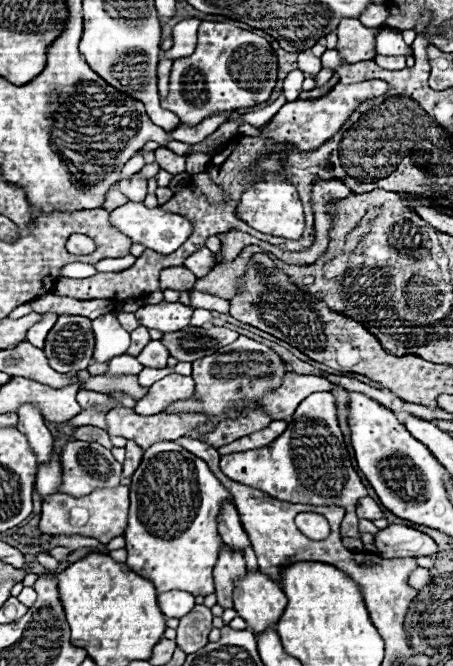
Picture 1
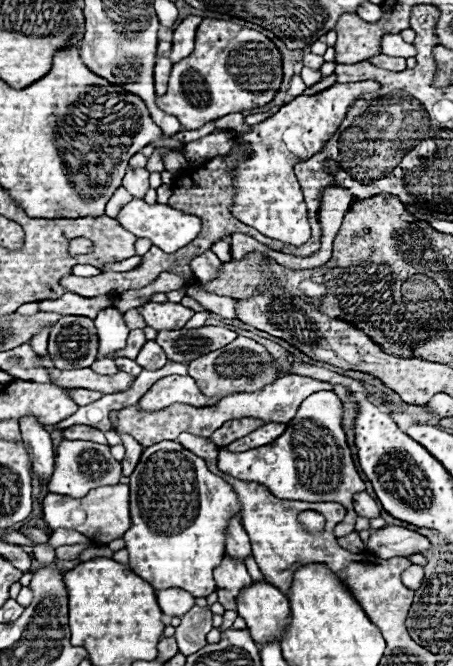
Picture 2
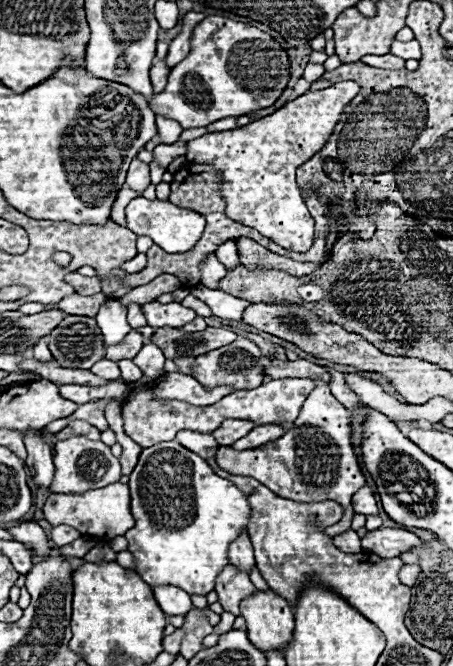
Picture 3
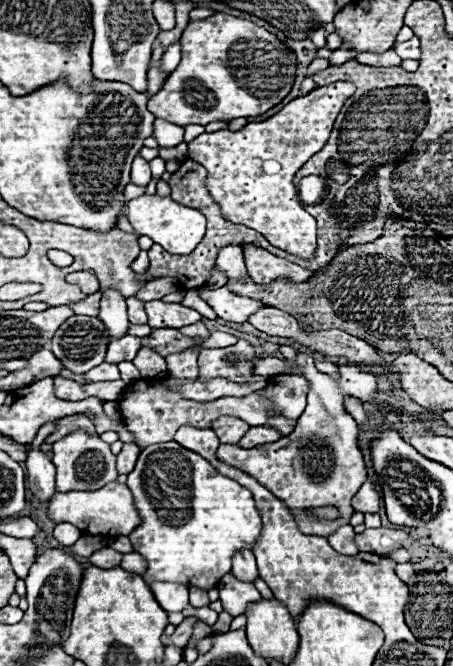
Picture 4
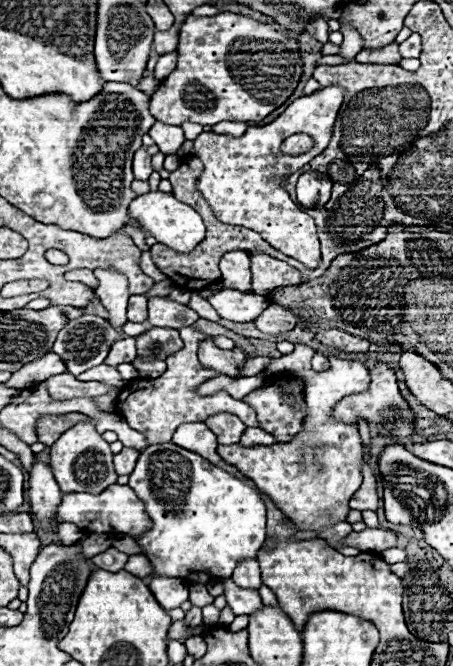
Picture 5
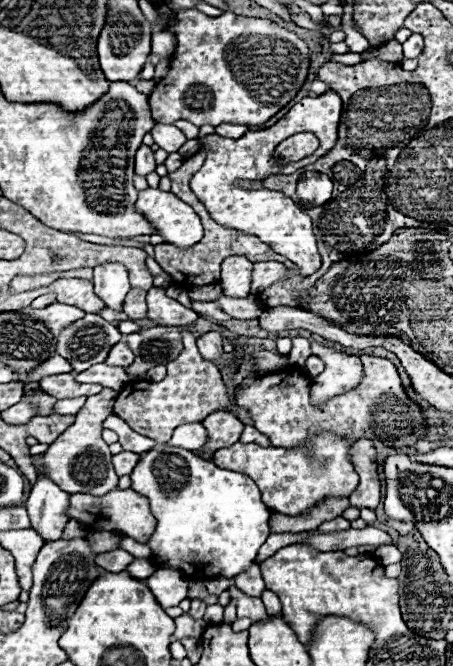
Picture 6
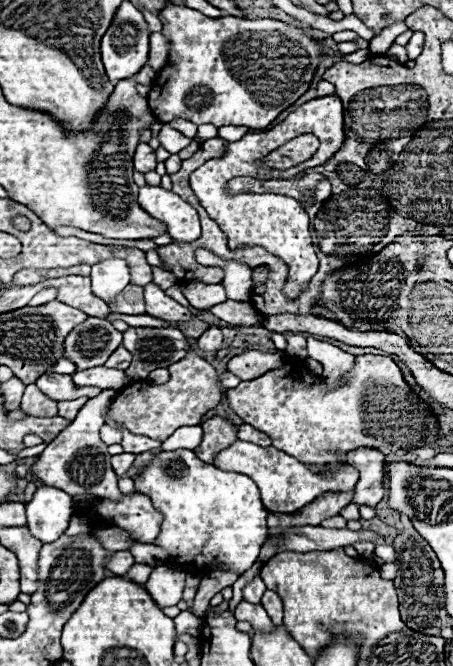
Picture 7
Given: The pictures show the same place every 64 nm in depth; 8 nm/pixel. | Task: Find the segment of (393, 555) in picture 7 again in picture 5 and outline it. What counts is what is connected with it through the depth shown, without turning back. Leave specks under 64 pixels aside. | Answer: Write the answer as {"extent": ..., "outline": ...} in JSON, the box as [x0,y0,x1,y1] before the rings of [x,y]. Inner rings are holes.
{"extent":[379,548,407,565],"outline":[[[389,548],[388,550],[381,552],[379,555],[390,565],[398,562],[405,562],[407,560],[407,553],[401,548]]]}

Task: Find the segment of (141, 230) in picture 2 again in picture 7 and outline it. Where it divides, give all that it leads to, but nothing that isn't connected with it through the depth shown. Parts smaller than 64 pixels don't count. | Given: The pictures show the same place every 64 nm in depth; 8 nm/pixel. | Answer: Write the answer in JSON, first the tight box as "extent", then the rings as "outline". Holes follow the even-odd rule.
{"extent":[138,186,202,242],"outline":[[[144,186],[140,188],[138,194],[138,204],[156,220],[160,220],[162,224],[166,224],[166,234],[172,236],[174,242],[194,242],[200,238],[202,230],[200,230],[200,220],[198,220],[198,212],[184,202],[178,194],[174,194],[172,190],[164,190],[160,186]]]}

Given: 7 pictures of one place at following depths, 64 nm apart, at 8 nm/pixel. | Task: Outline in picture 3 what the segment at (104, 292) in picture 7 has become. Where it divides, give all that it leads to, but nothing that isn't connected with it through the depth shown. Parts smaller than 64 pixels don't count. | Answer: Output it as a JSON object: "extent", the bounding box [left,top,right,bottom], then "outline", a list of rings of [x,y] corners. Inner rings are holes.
{"extent":[96,298,132,348],"outline":[[[110,298],[100,306],[96,322],[104,336],[104,348],[110,348],[110,344],[120,344],[132,330],[126,322],[126,308],[116,298]]]}

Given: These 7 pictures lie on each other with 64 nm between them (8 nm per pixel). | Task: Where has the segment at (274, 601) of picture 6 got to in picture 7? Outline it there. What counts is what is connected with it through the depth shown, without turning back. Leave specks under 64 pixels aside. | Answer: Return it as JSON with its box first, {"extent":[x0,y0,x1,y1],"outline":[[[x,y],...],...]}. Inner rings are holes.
{"extent":[262,590,282,624],"outline":[[[266,590],[262,596],[262,606],[266,608],[266,612],[274,624],[282,624],[282,600],[276,592]]]}

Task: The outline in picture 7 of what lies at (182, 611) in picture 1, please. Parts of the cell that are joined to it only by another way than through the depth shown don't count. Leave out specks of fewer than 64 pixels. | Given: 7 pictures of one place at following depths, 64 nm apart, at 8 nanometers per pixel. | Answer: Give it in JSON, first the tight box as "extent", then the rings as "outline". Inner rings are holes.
{"extent":[144,564,186,608],"outline":[[[164,564],[154,568],[154,572],[150,574],[144,586],[160,608],[168,608],[168,606],[176,606],[182,600],[184,578],[186,578],[186,572],[182,566]]]}

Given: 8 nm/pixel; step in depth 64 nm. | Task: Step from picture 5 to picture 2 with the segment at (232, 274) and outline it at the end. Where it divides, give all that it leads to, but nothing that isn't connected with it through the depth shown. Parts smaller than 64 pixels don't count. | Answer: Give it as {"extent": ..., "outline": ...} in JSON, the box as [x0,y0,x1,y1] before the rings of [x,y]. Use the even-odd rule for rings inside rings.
{"extent":[210,238,232,262],"outline":[[[226,238],[214,242],[214,244],[210,246],[210,250],[212,250],[222,262],[230,262],[230,260],[232,260],[232,256],[230,256],[230,252],[228,252],[228,240],[226,240]]]}

